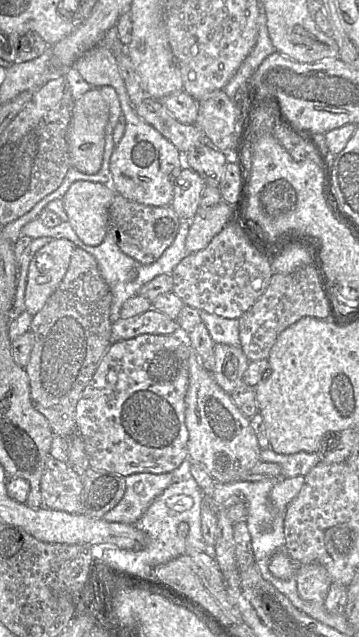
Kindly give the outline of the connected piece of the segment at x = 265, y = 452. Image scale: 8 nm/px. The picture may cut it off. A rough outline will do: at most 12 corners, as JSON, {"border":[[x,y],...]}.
{"border":[[261,449],[260,461],[277,463],[280,478],[305,476],[316,452],[278,454]]}

